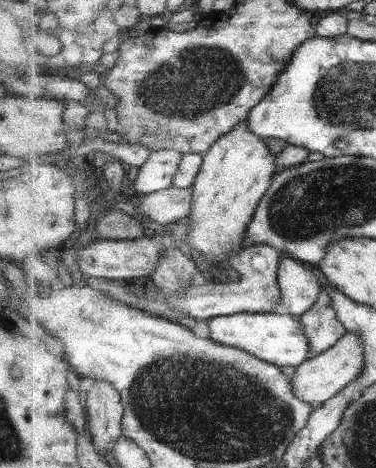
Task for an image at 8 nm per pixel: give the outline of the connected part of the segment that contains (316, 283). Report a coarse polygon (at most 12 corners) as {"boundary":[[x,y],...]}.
{"boundary":[[281,261],[283,301],[303,316],[319,301],[322,281],[302,261]]}

